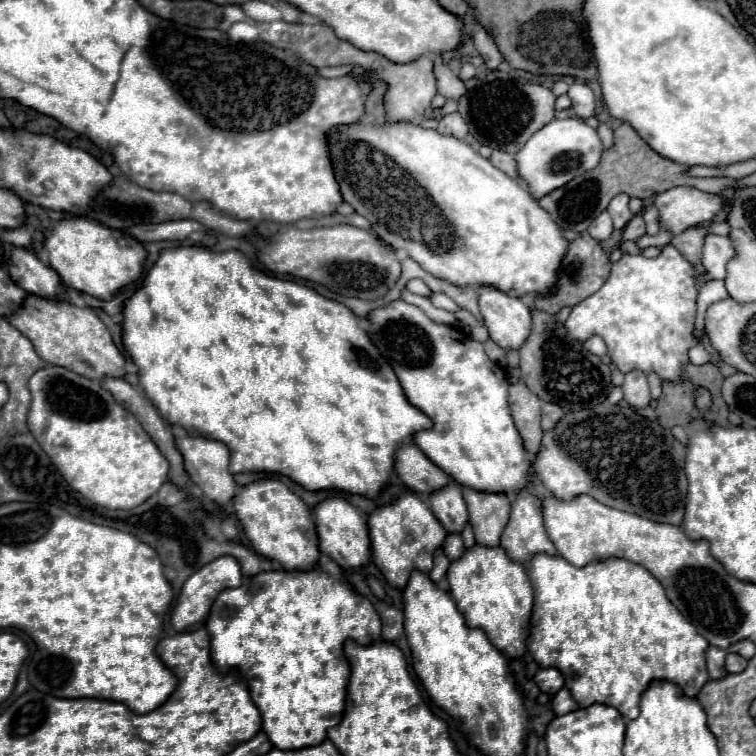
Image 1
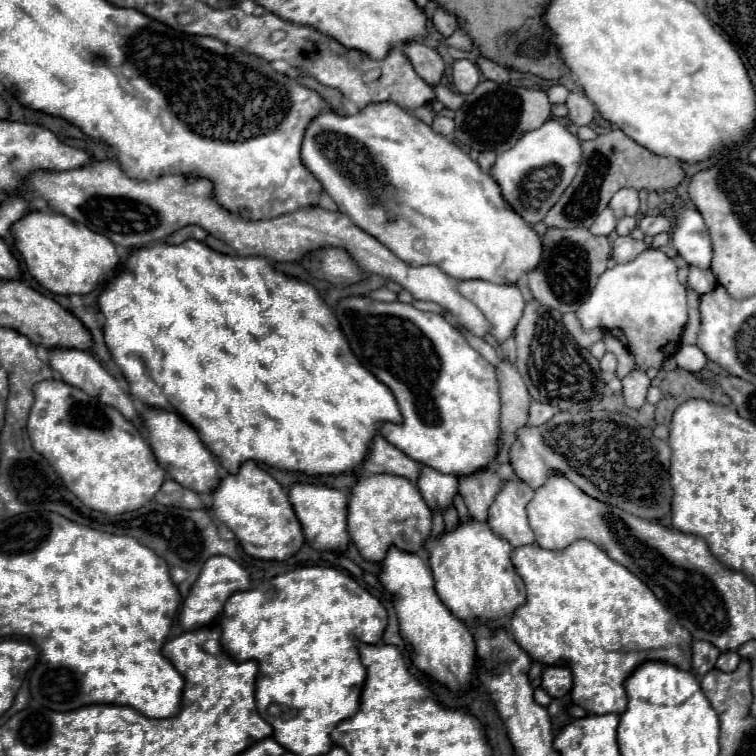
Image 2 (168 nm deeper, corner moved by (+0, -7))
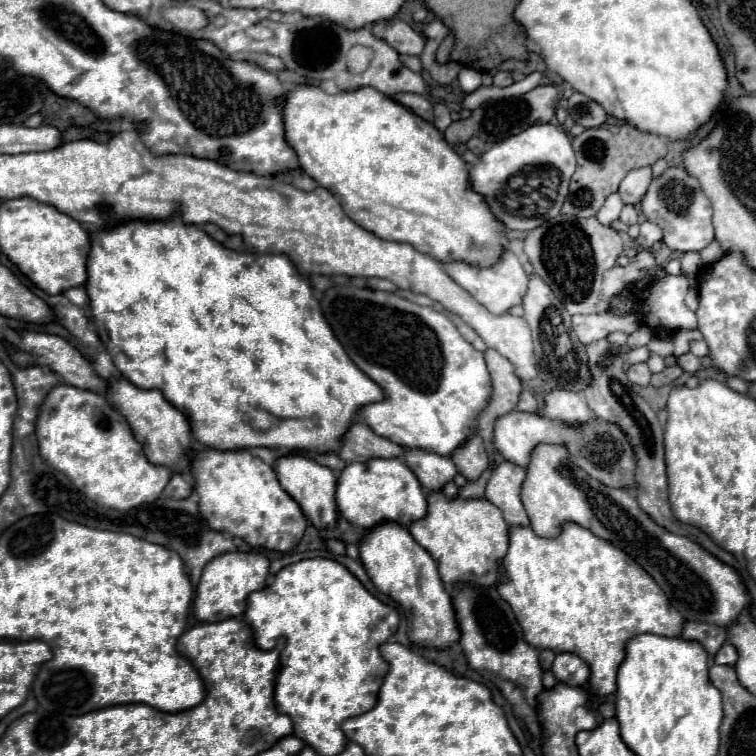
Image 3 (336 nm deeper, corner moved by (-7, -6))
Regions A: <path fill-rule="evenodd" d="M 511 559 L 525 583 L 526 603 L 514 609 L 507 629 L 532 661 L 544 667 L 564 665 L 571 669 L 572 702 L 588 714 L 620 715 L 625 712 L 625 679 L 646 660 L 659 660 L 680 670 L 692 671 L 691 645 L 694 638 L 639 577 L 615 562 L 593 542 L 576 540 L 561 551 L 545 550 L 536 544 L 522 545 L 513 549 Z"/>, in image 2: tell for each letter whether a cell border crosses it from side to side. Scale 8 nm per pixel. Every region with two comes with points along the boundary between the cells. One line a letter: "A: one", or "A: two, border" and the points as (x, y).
A: one

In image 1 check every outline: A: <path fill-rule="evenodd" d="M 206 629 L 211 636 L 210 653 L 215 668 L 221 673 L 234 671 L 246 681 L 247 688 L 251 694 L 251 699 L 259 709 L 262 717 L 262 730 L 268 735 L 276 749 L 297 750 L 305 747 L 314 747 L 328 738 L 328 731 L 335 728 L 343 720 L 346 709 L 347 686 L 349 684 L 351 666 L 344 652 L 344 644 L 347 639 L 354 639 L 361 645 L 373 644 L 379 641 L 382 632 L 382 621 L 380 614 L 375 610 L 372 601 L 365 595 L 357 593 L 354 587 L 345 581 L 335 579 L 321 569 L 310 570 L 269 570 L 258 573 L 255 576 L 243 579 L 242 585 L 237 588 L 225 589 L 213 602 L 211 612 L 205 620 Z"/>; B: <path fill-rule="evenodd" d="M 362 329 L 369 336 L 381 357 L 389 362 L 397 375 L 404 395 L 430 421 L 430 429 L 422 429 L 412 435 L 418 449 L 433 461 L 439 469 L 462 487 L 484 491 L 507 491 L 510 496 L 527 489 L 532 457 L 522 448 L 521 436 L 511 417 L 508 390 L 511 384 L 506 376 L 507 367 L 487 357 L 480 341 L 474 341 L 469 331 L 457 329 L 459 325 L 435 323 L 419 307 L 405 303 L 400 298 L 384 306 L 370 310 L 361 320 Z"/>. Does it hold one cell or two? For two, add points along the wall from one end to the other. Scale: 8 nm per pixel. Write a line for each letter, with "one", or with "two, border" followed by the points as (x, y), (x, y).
A: one
B: one

